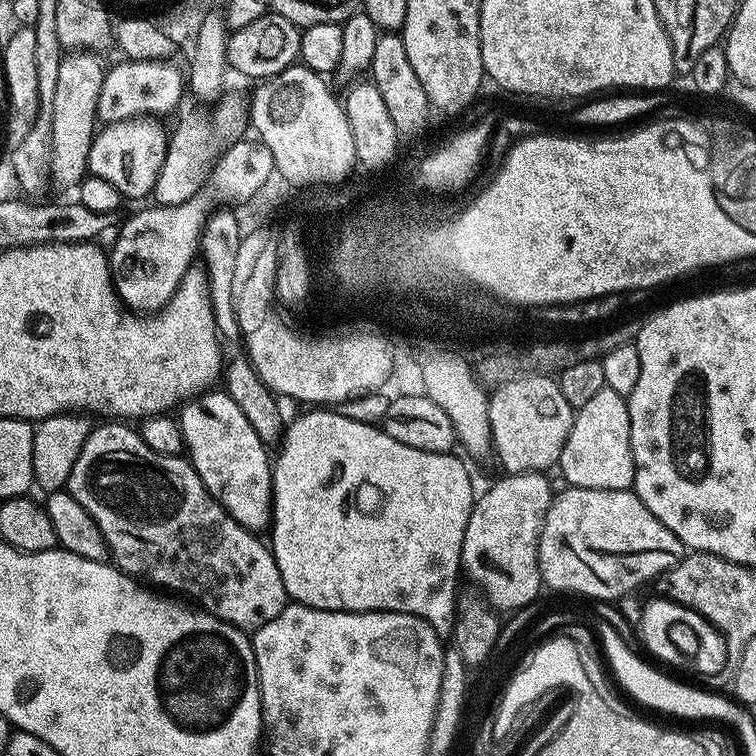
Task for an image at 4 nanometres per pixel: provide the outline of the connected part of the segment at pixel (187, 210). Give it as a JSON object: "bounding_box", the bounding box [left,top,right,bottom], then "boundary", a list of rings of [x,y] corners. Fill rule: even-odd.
{"bounding_box":[110,198,206,314],"boundary":[[[200,198],[181,205],[151,207],[134,213],[129,220],[127,217],[115,233],[116,245],[112,252],[110,248],[110,271],[116,294],[136,314],[159,312],[182,287],[192,259],[193,264],[197,259],[201,227],[206,221]]]}

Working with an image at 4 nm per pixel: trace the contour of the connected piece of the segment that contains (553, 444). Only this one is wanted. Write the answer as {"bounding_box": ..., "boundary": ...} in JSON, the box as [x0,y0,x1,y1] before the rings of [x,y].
{"bounding_box":[488,375,574,474],"boundary":[[[551,375],[546,376],[517,376],[514,380],[507,380],[491,393],[488,402],[490,426],[492,427],[492,446],[494,456],[500,459],[503,471],[508,474],[518,472],[543,473],[544,468],[555,469],[560,463],[560,455],[566,446],[566,438],[572,429],[574,410],[566,398],[562,398],[559,383]]]}

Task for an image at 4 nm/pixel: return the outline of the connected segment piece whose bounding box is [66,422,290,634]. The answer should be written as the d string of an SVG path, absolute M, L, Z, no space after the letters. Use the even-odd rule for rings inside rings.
M112 422L116 424L104 424L93 427L91 434L86 438L86 446L82 446L82 454L78 454L78 462L74 462L74 470L70 470L70 478L66 485L66 490L78 501L92 517L98 526L98 530L104 536L104 541L108 544L110 560L120 571L125 572L128 576L139 578L141 581L147 582L149 585L155 586L157 589L169 588L172 592L185 592L192 601L195 602L203 611L210 612L212 615L224 620L228 624L233 624L235 628L241 629L249 634L256 629L266 626L266 622L270 622L274 618L278 618L278 614L282 614L282 610L288 607L290 597L286 586L282 582L282 574L276 565L276 559L272 556L271 547L267 543L260 541L261 537L255 532L249 532L236 521L230 513L226 511L220 503L212 497L206 490L206 486L202 482L202 478L196 473L196 469L183 455L167 456L166 454L158 454L158 450L150 450L150 446L146 446L146 442L142 442L139 431L135 427L127 428L127 423Z

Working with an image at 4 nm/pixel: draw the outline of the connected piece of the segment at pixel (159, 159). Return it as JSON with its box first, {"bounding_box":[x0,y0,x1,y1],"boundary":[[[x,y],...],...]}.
{"bounding_box":[87,118,169,197],"boundary":[[[137,118],[120,120],[117,124],[101,127],[92,137],[87,171],[115,186],[121,197],[144,195],[147,197],[153,191],[162,170],[169,142],[166,132],[156,124],[159,123],[148,118]]]}

